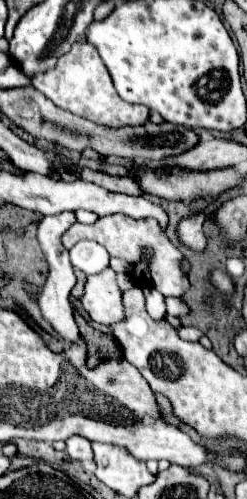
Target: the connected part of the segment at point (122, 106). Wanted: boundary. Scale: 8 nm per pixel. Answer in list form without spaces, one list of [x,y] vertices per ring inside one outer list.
[[[75,42],[73,48],[63,54],[55,68],[51,72],[41,72],[39,76],[33,76],[33,86],[43,92],[55,106],[81,116],[85,120],[91,120],[95,124],[107,124],[109,128],[121,128],[123,124],[147,124],[149,120],[149,108],[135,106],[125,102],[113,88],[111,76],[95,48],[87,42]]]

